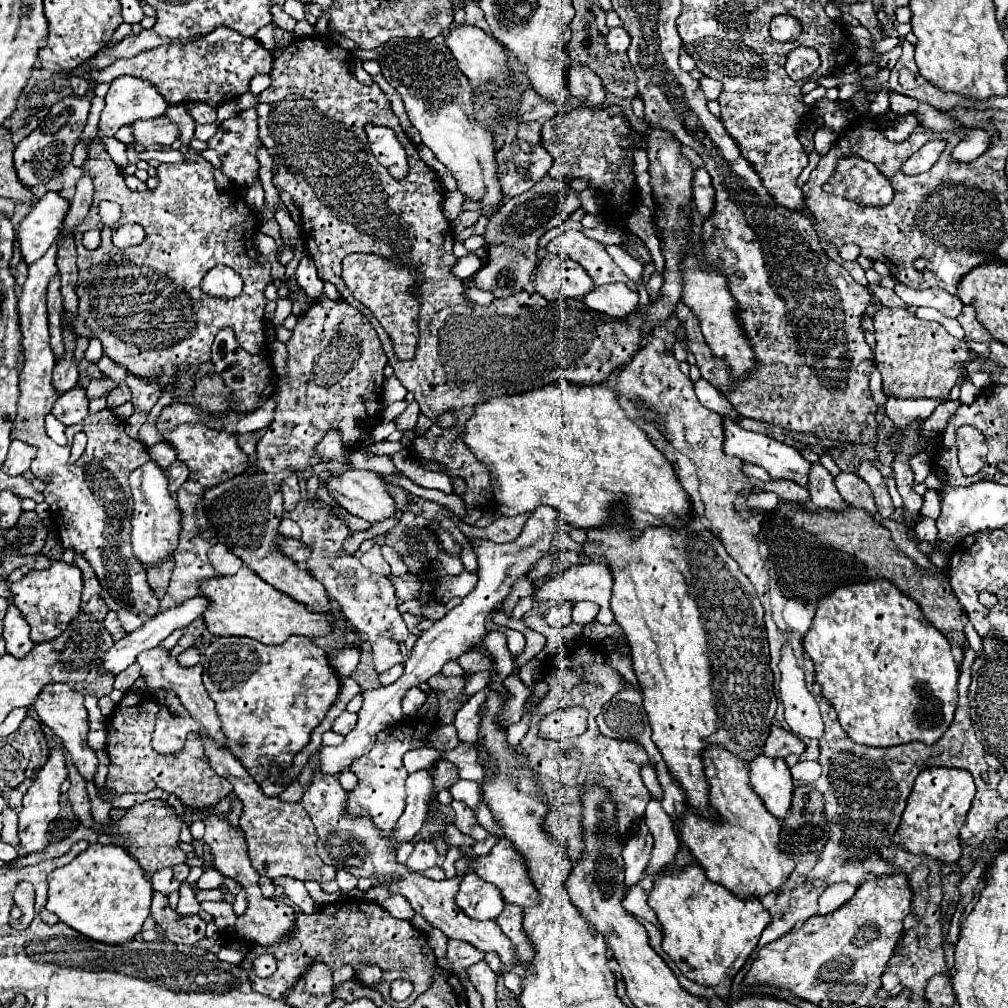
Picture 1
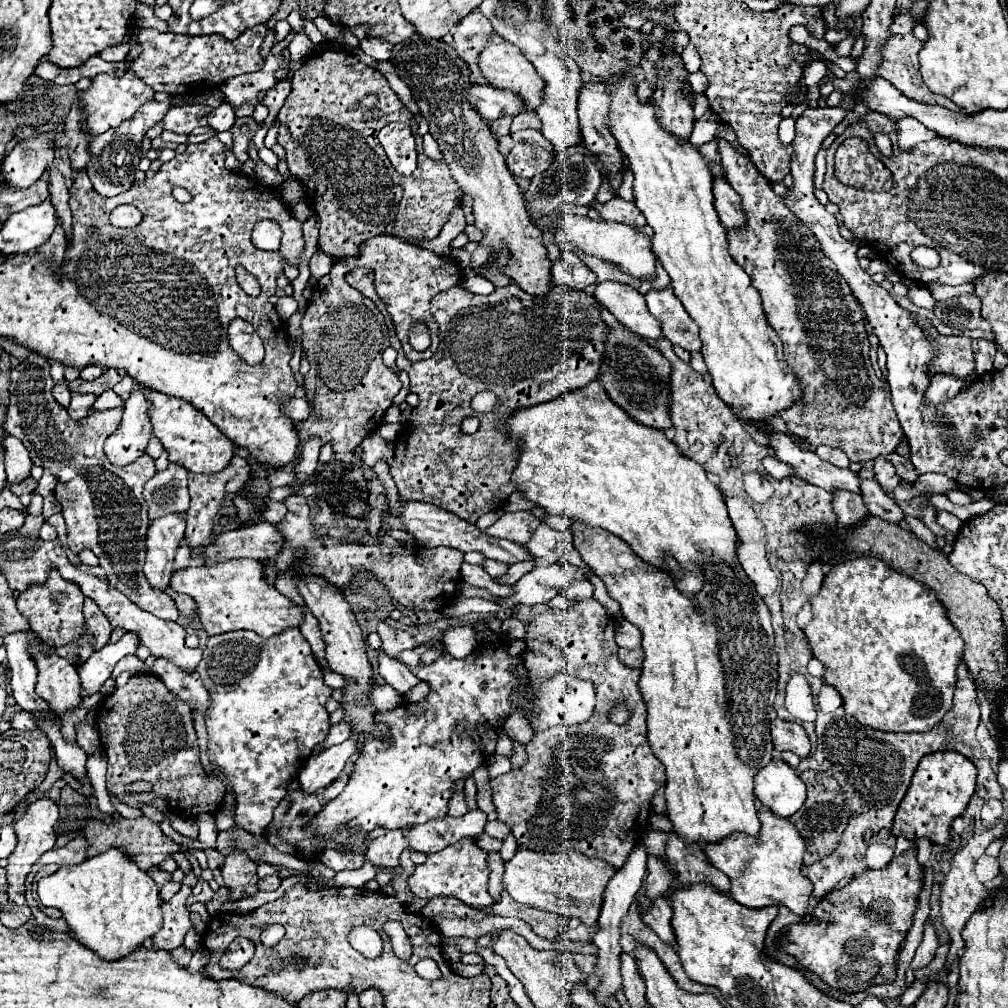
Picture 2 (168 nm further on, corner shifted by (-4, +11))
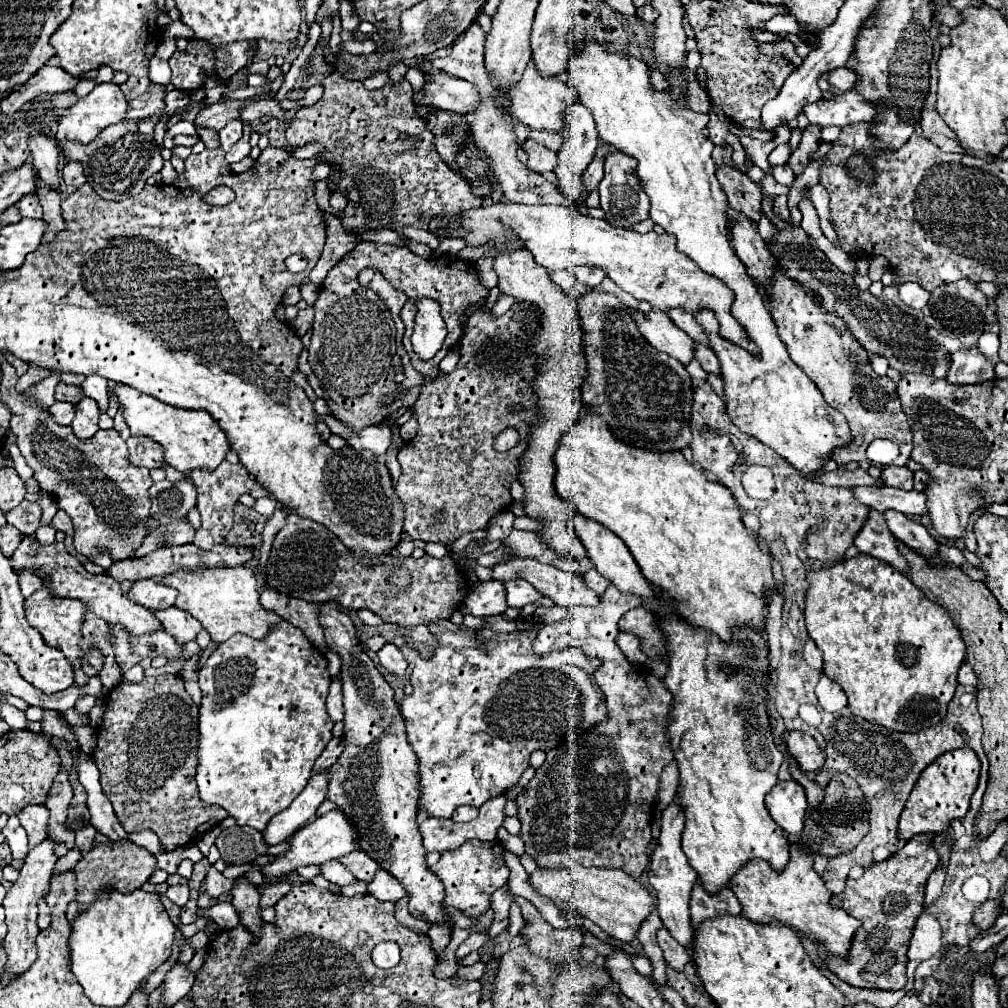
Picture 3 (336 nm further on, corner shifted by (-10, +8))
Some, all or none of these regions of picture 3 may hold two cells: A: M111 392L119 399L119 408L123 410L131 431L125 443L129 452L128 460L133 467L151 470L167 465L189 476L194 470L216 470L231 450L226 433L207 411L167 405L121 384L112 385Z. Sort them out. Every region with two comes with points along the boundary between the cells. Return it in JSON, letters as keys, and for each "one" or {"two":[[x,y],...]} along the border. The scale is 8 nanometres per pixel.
{"A":{"two":[[131,435],[144,434],[155,440],[163,449],[166,464]]}}

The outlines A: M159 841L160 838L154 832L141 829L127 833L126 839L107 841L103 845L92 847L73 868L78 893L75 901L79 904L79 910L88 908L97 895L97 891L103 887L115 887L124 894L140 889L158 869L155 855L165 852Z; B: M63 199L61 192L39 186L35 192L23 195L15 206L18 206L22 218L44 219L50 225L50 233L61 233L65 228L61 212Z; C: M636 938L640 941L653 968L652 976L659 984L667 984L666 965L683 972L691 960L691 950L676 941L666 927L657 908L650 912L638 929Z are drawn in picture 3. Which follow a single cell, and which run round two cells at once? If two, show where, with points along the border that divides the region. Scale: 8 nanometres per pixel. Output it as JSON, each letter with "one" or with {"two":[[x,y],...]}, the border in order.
{"A":{"two":[[127,837],[129,840],[147,848],[154,856]]},"B":{"two":[[34,193],[38,196],[38,202],[42,209],[41,218]]},"C":{"two":[[662,925],[656,931],[656,941],[667,963]]}}

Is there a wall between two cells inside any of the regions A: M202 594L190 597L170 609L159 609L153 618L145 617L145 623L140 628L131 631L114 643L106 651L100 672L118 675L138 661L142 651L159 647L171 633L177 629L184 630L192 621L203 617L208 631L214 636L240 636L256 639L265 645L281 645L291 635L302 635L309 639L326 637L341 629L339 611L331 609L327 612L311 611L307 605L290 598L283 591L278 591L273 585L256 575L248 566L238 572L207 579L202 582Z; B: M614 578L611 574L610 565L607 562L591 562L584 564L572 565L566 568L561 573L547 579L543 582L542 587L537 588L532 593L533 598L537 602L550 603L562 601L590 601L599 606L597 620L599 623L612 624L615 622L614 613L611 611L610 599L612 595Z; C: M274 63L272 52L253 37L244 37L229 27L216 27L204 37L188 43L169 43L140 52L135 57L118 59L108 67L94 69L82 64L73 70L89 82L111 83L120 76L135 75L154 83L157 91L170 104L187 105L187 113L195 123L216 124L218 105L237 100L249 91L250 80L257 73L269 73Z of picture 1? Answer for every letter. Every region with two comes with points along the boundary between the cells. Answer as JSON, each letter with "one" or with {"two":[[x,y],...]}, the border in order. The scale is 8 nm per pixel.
{"A":{"two":[[202,593],[209,600],[209,605],[202,615]]},"B":"one","C":{"two":[[186,104],[192,100],[203,100],[215,107]]}}

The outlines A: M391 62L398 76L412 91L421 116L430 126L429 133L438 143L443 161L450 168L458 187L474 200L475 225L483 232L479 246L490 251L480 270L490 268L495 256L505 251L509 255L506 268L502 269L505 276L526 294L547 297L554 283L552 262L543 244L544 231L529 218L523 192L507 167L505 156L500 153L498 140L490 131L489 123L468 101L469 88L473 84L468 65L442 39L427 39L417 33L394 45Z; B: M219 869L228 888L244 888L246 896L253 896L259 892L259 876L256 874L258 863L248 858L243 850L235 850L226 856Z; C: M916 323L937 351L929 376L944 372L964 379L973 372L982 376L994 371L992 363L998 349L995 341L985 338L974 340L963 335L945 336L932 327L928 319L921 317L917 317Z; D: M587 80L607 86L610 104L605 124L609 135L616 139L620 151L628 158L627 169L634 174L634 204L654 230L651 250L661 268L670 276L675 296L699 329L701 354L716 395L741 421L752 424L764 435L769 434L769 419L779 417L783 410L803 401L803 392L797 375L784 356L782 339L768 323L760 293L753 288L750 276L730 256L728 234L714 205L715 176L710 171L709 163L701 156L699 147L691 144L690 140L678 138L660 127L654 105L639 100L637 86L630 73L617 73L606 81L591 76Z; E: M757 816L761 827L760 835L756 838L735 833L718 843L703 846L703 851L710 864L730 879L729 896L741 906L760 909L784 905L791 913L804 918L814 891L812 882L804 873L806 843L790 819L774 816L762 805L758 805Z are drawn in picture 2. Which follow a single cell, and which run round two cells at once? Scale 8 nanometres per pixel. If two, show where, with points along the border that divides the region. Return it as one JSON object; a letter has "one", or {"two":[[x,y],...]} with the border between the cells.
{"A":"one","B":"one","C":{"two":[[972,339],[970,346],[975,371]]},"D":"one","E":"one"}

